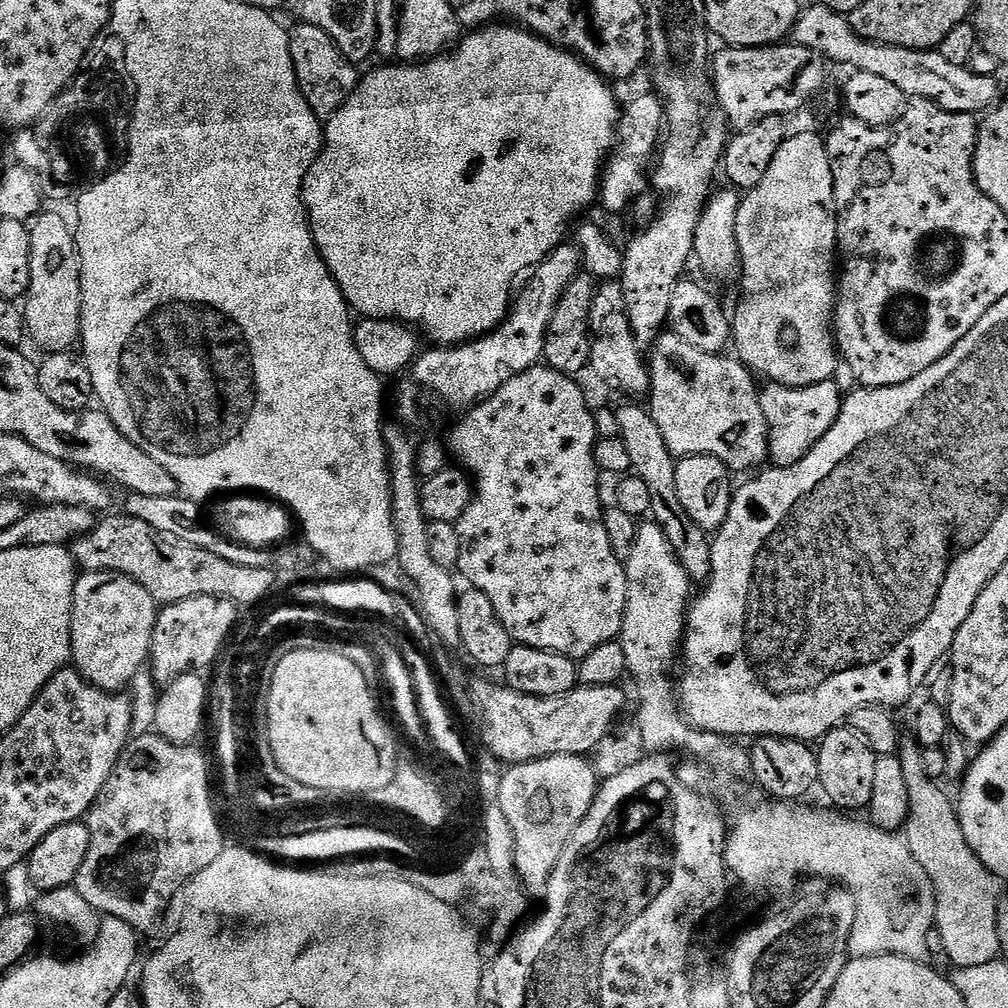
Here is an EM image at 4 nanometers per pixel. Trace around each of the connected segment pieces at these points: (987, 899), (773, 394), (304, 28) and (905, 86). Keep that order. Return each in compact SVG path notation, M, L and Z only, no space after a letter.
M905 747L902 752L902 774L906 774L906 794L910 794L910 814L903 826L902 835L910 846L910 854L914 854L918 866L926 870L929 880L932 881L936 898L934 931L940 935L943 955L948 955L953 969L986 966L986 962L995 960L1001 955L999 926L1002 882L984 865L982 858L978 858L978 854L970 850L970 842L966 842L966 834L962 834L953 797L948 797L940 789L941 785L928 777L923 751L919 747L913 747Z
M831 379L805 388L787 388L768 382L759 389L762 414L768 423L768 454L775 467L785 468L801 460L834 426L845 398L836 383Z
M296 22L296 25L291 25L288 34L288 45L290 46L290 54L292 55L292 65L296 71L296 84L306 98L310 110L315 116L321 118L332 116L346 103L352 91L356 89L358 83L358 75L356 76L356 72L358 72L357 65L344 57L342 50L333 42L330 38L330 34L326 34L326 30L322 30L313 24Z
M812 2L809 8L807 5L801 11L790 36L795 43L814 50L833 65L845 64L848 70L886 78L893 86L898 86L905 97L934 101L952 113L980 114L989 111L1000 96L995 77L976 75L968 68L956 66L943 58L938 50L918 51L916 48L875 44L872 40L864 40L852 28L849 17L840 16L819 2Z

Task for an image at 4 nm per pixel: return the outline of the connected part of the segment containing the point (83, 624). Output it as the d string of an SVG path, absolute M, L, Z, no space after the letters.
M117 572L77 575L72 599L71 663L103 692L123 693L149 663L157 615L156 599L134 578Z

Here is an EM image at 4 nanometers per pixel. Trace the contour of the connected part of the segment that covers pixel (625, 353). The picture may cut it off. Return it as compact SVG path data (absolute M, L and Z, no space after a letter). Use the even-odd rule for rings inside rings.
M605 281L597 287L594 305L591 307L591 322L595 336L592 341L589 367L600 379L626 382L626 390L636 394L649 385L648 369L640 349L630 330L629 316L626 314L626 300L619 281Z

